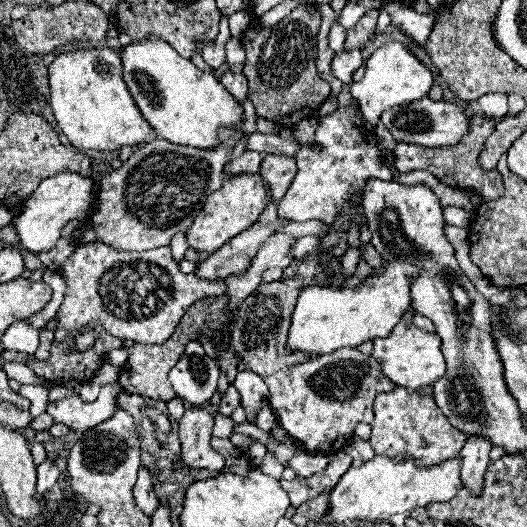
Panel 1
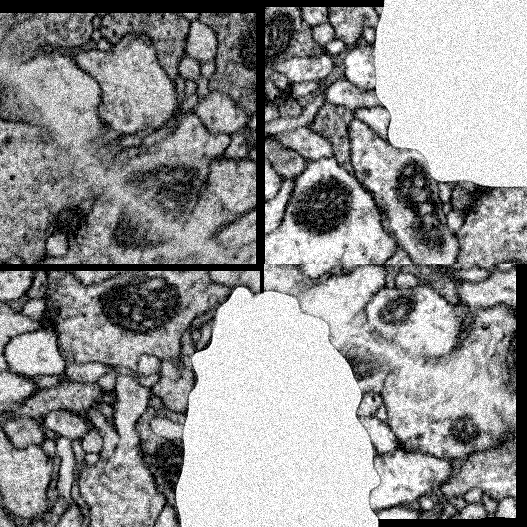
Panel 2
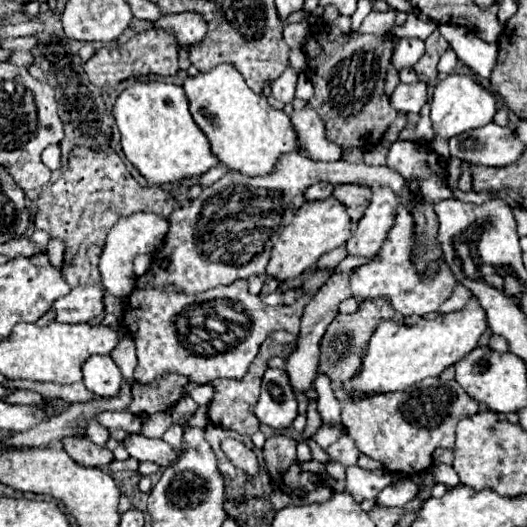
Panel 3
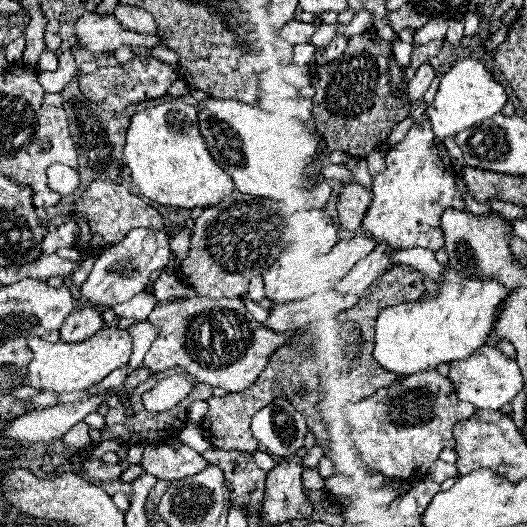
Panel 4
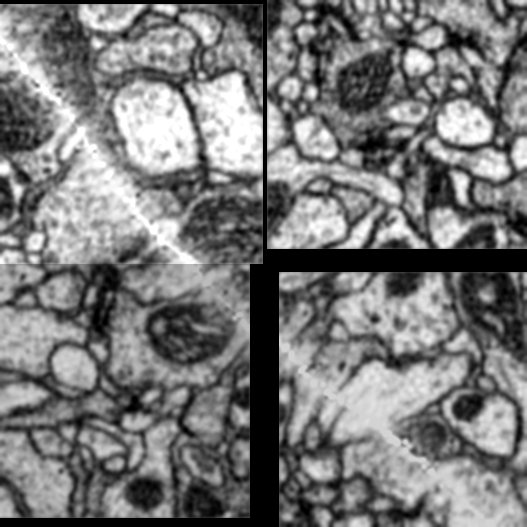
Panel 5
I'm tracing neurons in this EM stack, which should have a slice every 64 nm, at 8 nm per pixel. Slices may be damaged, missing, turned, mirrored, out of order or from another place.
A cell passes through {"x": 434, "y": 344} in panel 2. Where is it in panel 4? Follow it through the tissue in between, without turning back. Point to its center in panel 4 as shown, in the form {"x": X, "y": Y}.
{"x": 488, "y": 380}

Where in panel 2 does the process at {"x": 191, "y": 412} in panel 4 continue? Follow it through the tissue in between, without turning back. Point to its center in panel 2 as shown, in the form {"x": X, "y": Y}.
{"x": 148, "y": 365}

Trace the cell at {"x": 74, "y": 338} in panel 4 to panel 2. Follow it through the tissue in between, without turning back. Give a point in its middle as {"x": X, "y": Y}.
{"x": 8, "y": 280}

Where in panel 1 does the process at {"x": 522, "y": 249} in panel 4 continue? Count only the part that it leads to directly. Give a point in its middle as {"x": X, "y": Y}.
{"x": 457, "y": 237}

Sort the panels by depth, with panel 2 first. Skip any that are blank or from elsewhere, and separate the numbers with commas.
2, 5, 3, 1, 4

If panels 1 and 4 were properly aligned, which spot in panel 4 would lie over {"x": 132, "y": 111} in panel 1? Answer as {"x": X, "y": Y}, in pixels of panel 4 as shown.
{"x": 205, "y": 160}

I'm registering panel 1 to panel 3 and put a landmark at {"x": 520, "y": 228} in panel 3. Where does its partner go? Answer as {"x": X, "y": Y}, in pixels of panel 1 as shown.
{"x": 445, "y": 204}

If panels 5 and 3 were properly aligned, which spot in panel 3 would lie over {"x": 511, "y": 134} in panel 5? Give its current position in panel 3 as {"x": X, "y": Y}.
{"x": 506, "y": 111}

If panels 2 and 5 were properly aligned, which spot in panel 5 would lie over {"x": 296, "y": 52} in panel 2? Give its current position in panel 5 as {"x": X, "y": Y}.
{"x": 388, "y": 97}

